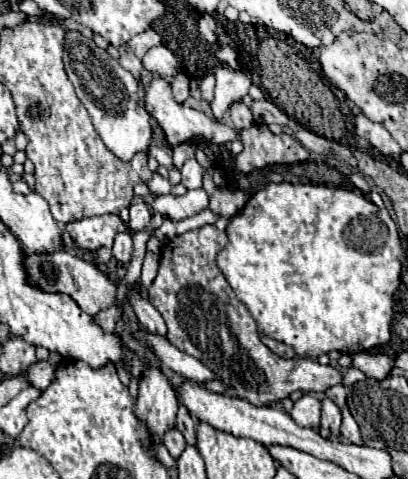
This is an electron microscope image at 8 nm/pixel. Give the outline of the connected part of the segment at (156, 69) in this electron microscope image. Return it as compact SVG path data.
M166 46L150 48L146 52L146 56L142 58L142 64L144 64L144 68L148 72L158 74L162 78L168 78L168 76L176 76L178 74L178 60L176 60L176 56Z

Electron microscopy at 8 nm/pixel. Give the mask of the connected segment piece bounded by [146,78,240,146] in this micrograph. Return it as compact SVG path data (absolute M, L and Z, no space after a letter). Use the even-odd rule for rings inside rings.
M154 78L146 86L146 110L156 118L156 122L162 126L162 130L166 134L166 140L174 146L188 142L188 140L194 140L194 138L204 138L204 140L214 142L214 144L228 144L228 142L234 142L240 138L240 134L232 126L226 126L214 118L208 118L204 112L200 112L196 108L178 104L172 96L170 84L164 82L162 78Z

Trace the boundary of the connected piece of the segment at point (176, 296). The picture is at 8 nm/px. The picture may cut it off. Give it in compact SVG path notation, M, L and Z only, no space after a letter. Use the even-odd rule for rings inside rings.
M202 226L174 236L166 246L162 246L158 276L148 288L148 300L162 314L168 326L168 342L204 362L204 366L220 374L226 386L232 386L230 390L256 406L278 402L296 390L326 392L328 388L342 384L344 374L336 366L322 366L312 358L300 356L286 360L272 354L260 342L256 320L236 298L216 266L216 254L224 248L224 242L228 242L226 232L220 232L216 226ZM188 246L206 246L206 250L198 254L186 250Z

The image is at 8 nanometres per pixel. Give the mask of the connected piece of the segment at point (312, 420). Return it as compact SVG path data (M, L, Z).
M304 394L294 402L290 416L298 426L316 430L320 426L320 400L312 394Z

